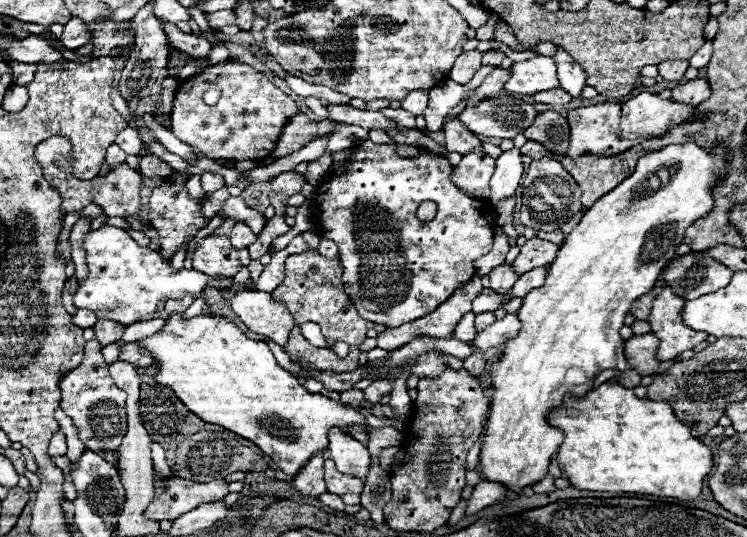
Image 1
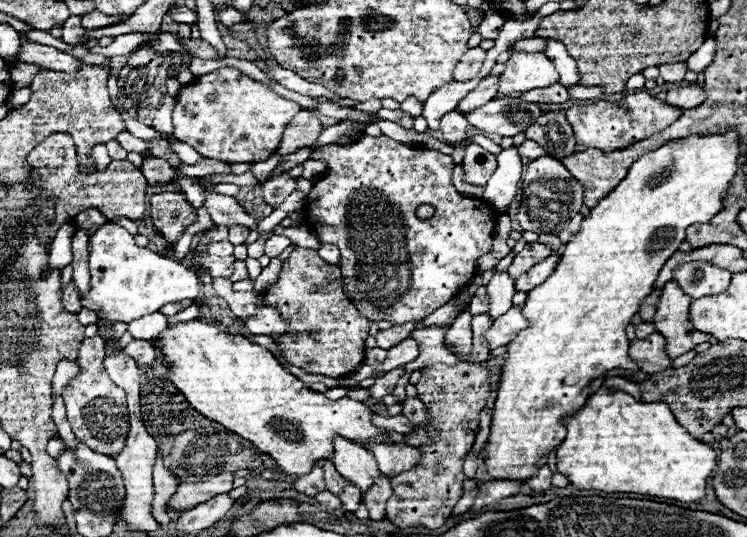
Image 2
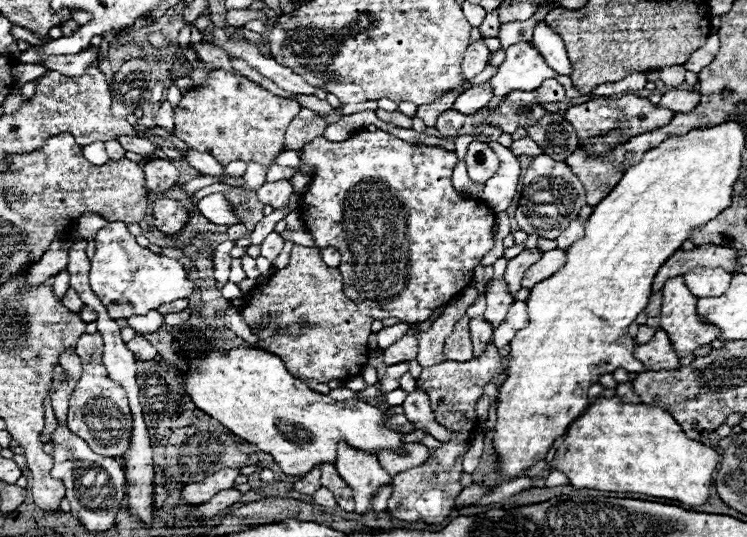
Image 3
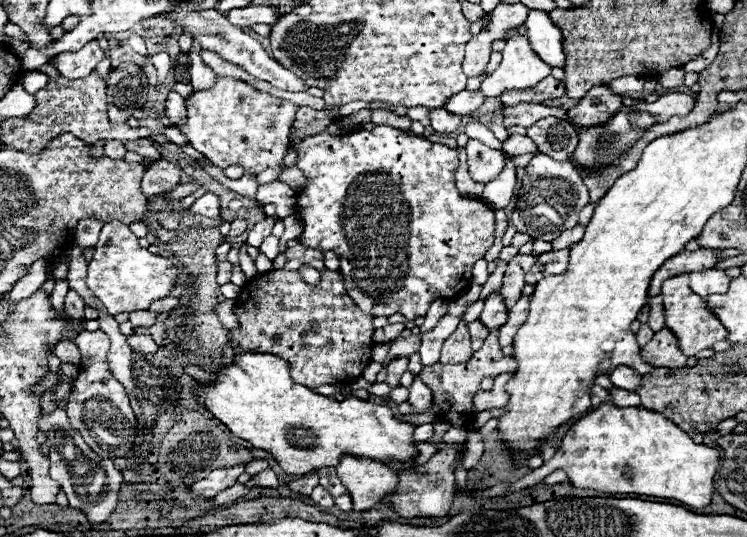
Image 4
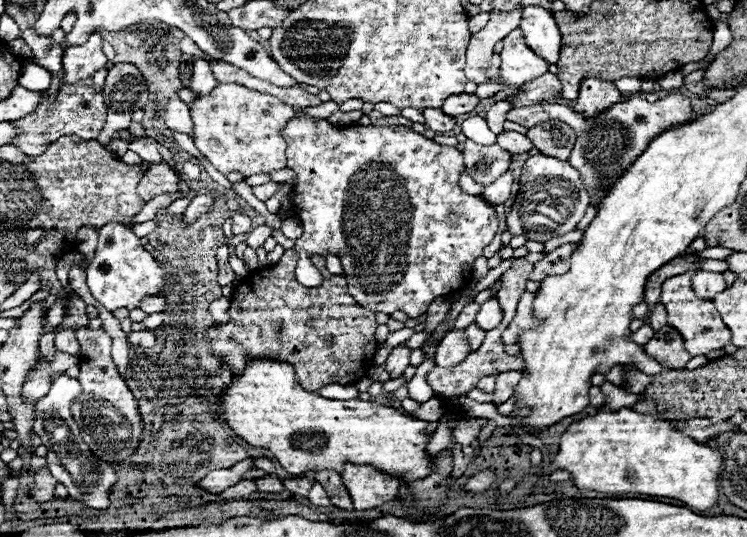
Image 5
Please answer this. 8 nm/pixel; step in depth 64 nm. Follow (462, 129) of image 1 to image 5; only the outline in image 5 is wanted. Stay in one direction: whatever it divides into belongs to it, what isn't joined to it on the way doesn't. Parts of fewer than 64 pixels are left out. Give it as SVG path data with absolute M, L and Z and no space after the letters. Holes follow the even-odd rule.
M425 108L422 110L422 114L426 118L426 126L430 130L434 130L434 132L448 132L456 124L456 120L450 118L450 116L446 116L446 114L442 114L440 108Z

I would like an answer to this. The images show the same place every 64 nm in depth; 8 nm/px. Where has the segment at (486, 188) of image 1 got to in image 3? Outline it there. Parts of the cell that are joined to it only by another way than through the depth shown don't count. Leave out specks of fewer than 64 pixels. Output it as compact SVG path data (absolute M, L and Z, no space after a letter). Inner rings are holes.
M472 142L468 146L468 152L466 152L466 168L468 168L468 176L470 176L472 182L478 182L478 184L488 182L496 174L498 166L500 166L500 160L490 150L488 144Z

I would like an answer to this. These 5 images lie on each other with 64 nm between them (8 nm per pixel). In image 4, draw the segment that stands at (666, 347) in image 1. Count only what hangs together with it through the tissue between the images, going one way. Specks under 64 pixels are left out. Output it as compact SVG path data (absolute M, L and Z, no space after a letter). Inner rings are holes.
M680 274L666 280L662 284L662 298L664 298L664 310L666 310L666 328L670 328L678 336L680 348L686 356L696 356L700 350L712 348L716 342L726 340L728 336L726 328L718 322L710 306L706 306L704 298L690 290L688 274Z

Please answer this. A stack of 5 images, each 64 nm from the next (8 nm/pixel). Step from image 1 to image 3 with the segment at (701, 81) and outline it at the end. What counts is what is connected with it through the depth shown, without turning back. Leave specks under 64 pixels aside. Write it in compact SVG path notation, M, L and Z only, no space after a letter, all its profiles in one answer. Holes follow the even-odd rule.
M668 90L660 102L656 104L658 108L666 108L672 110L676 114L684 114L694 110L694 106L700 102L700 94L698 92L686 92L686 90Z

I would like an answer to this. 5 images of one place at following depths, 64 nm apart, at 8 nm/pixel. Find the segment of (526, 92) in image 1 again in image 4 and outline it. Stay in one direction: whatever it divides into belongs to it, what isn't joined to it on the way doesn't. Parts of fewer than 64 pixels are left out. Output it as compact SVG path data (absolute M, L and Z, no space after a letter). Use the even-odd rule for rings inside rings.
M510 36L502 54L504 58L500 68L486 76L480 84L484 98L496 98L506 90L524 90L534 86L534 82L550 76L552 68L538 58L538 54L530 48L526 36Z

